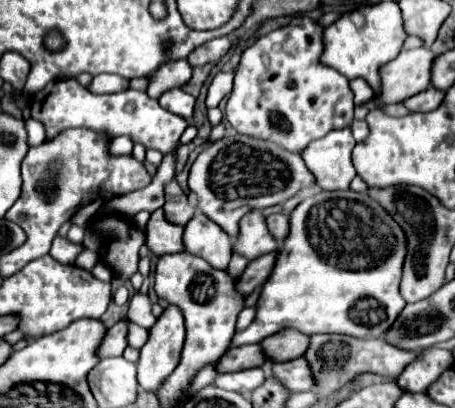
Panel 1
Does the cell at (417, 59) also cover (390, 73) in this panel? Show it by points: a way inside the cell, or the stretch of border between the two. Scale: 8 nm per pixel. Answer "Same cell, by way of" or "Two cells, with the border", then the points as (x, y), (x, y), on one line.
Same cell, by way of (402, 68)

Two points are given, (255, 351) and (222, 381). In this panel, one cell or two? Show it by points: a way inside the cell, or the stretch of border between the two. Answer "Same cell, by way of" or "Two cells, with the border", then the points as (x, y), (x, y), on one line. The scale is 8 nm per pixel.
Two cells, with the border (220, 373), (240, 372), (241, 370), (248, 370), (249, 368), (265, 367)

